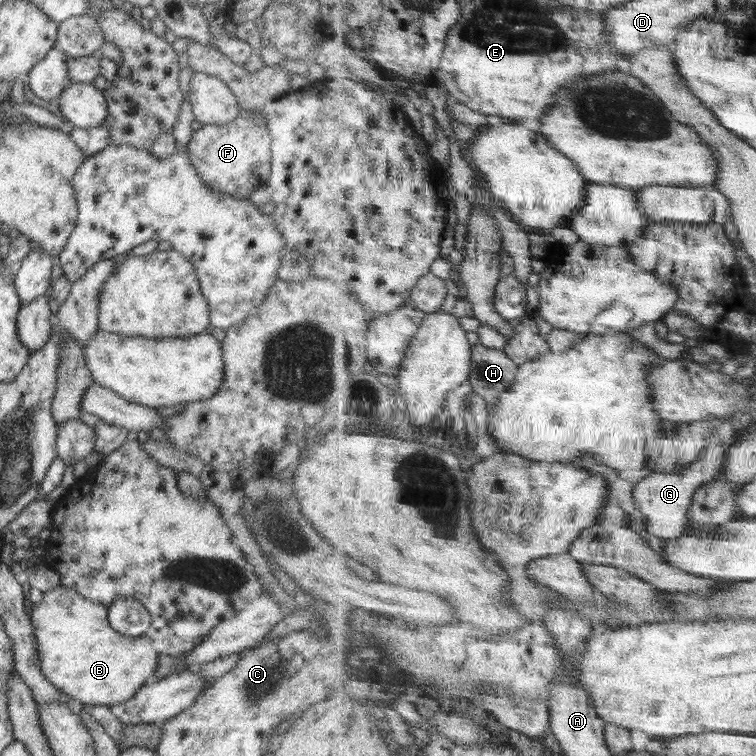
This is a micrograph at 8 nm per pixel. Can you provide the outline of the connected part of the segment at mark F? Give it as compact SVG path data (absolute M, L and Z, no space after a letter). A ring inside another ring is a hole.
M250 109L228 124L202 125L193 132L187 151L190 163L208 188L230 196L248 196L252 190L265 186L264 178L271 171L271 144L271 132L262 109Z

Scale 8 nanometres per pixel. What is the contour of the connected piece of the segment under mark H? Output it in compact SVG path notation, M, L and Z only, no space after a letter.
M474 346L470 383L473 391L482 394L488 402L501 400L518 380L518 365L503 349Z

